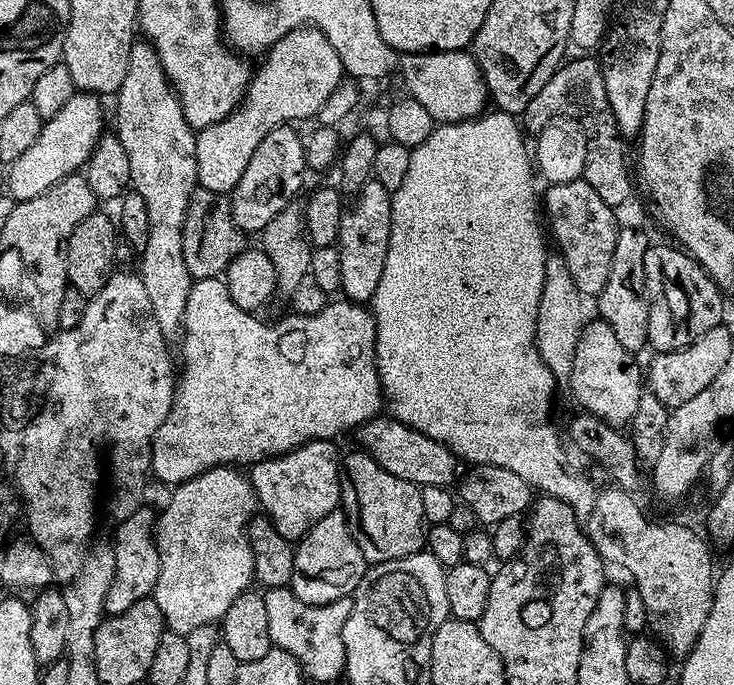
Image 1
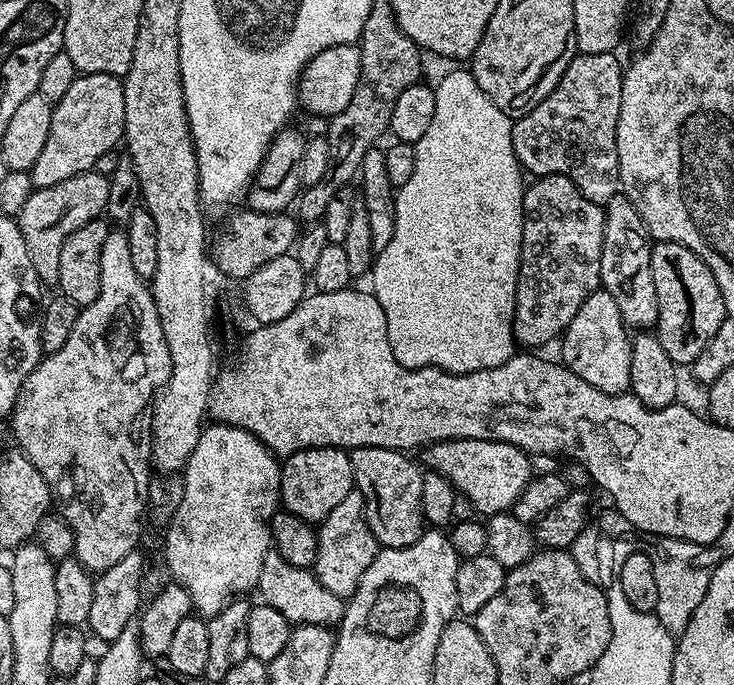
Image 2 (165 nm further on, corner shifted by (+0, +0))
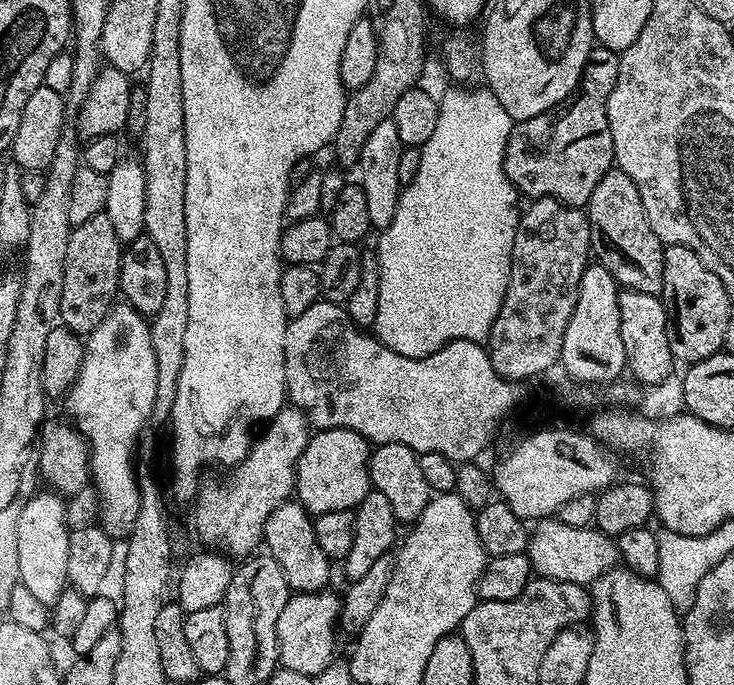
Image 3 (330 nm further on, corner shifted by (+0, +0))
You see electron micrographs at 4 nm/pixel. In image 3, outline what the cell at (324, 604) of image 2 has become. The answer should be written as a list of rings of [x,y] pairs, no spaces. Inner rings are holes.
[[[289,498],[280,504],[264,523],[263,543],[267,551],[282,566],[289,589],[297,592],[323,592],[329,587],[333,565],[328,556],[322,554],[322,546],[314,538],[313,517],[295,499]]]

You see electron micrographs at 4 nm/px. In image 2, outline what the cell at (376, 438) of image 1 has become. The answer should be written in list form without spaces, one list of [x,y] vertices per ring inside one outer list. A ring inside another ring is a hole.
[[[443,440],[427,445],[422,455],[423,463],[428,463],[431,471],[449,480],[459,495],[468,496],[477,513],[484,518],[511,510],[534,479],[529,453],[497,440]]]

